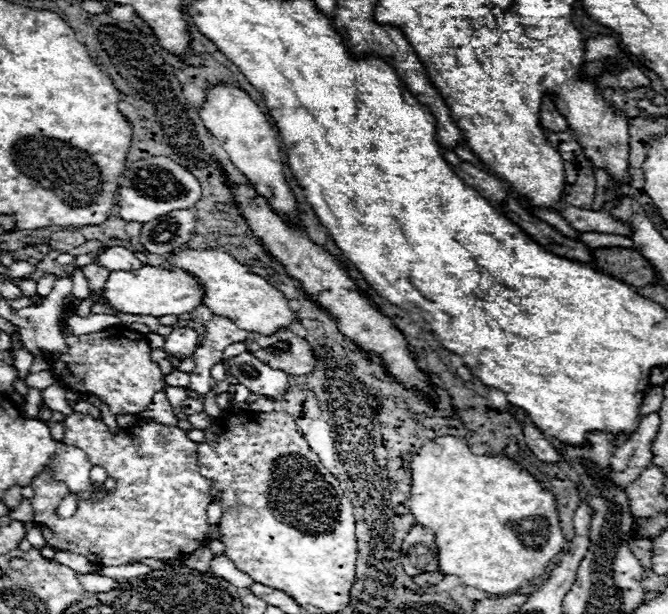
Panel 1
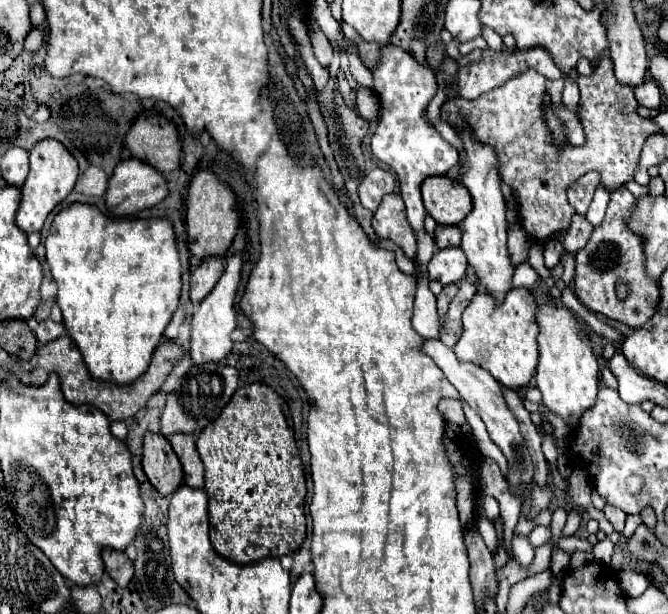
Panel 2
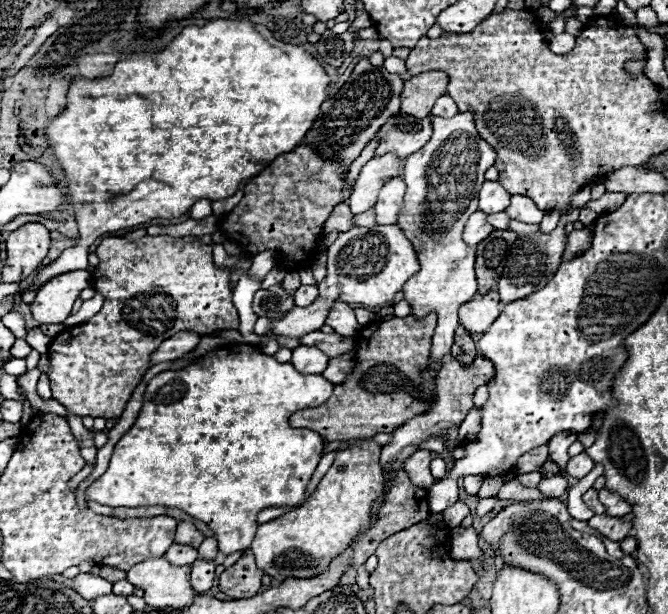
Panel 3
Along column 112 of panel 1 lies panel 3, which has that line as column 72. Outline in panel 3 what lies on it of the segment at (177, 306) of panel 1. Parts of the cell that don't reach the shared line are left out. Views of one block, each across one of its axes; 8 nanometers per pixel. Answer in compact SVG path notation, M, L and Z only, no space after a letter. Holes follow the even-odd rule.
M74 270L52 278L36 292L36 300L30 304L32 316L40 324L64 322L70 316L80 292L90 286L90 278L92 276L86 270Z

